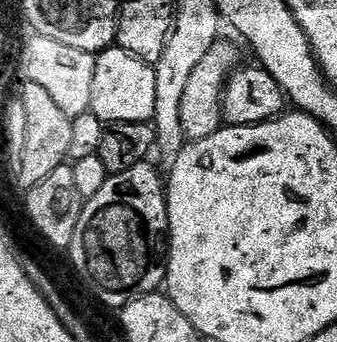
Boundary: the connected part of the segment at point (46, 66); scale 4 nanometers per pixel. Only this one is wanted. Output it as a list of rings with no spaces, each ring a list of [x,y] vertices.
[[[29,35],[24,49],[20,52],[20,68],[24,71],[23,79],[35,82],[50,94],[50,99],[70,117],[82,115],[90,109],[90,94],[94,90],[94,66],[96,56],[86,50],[74,50],[74,46],[65,46],[54,42],[54,38]]]

